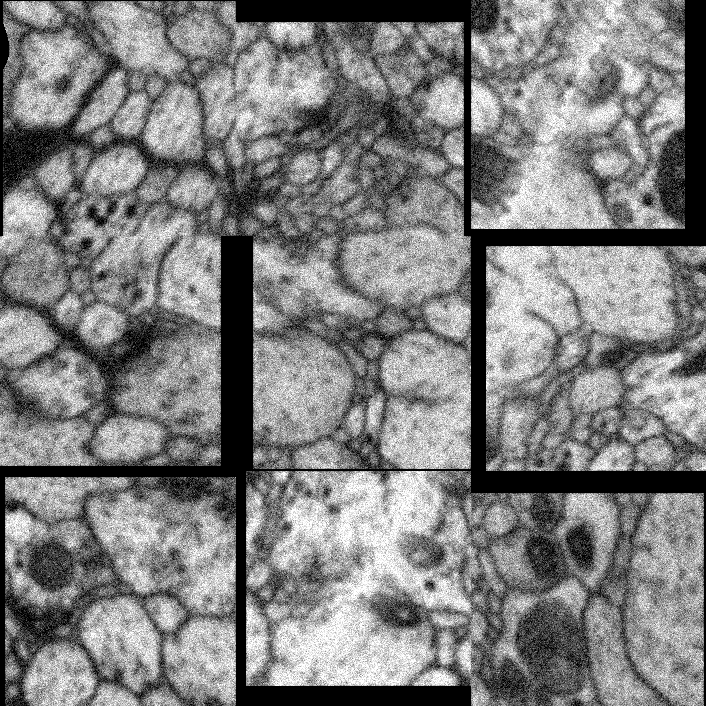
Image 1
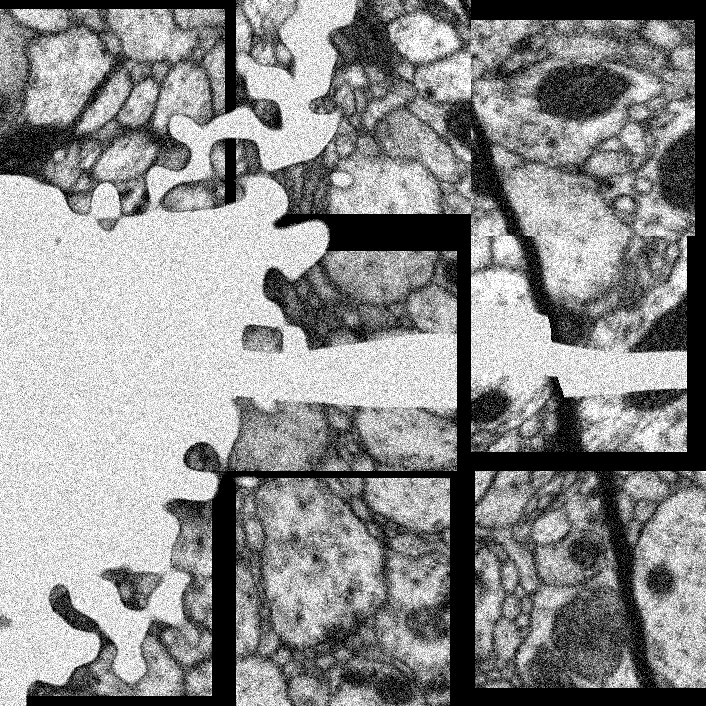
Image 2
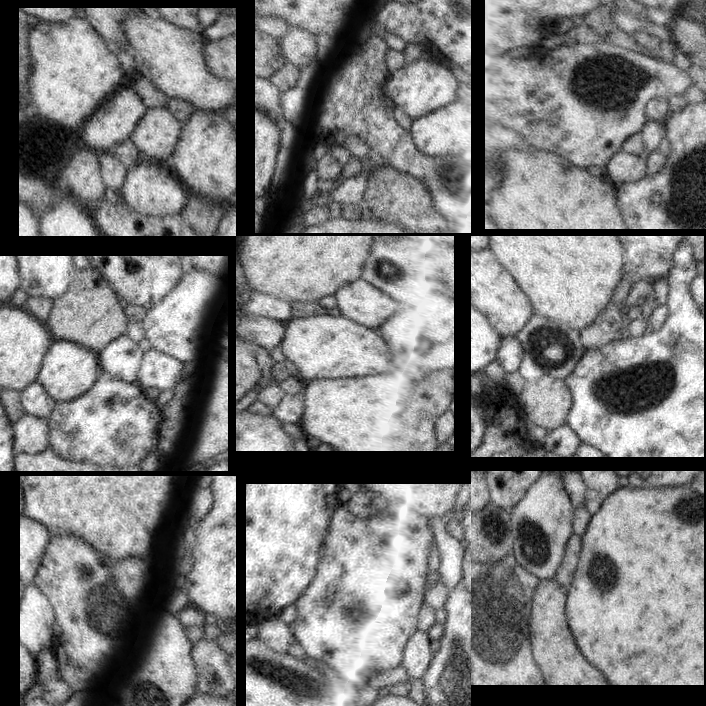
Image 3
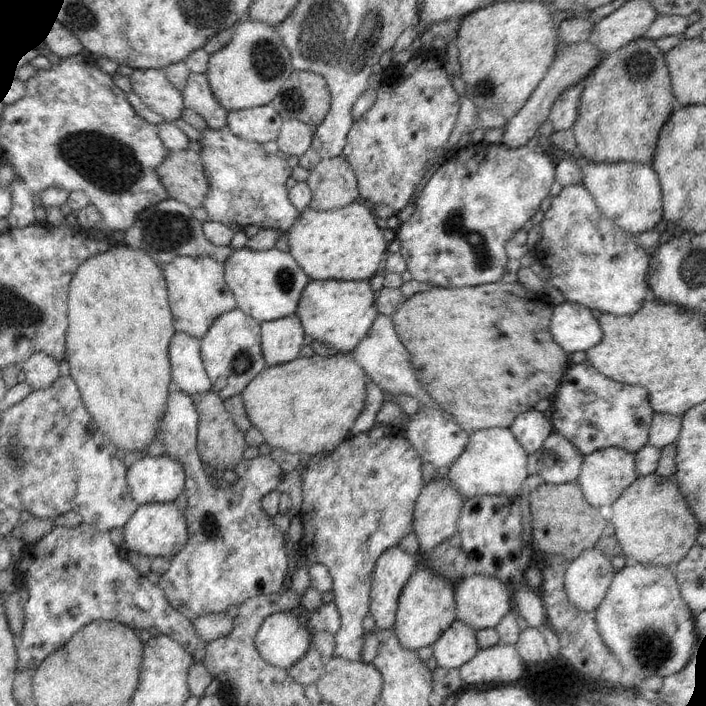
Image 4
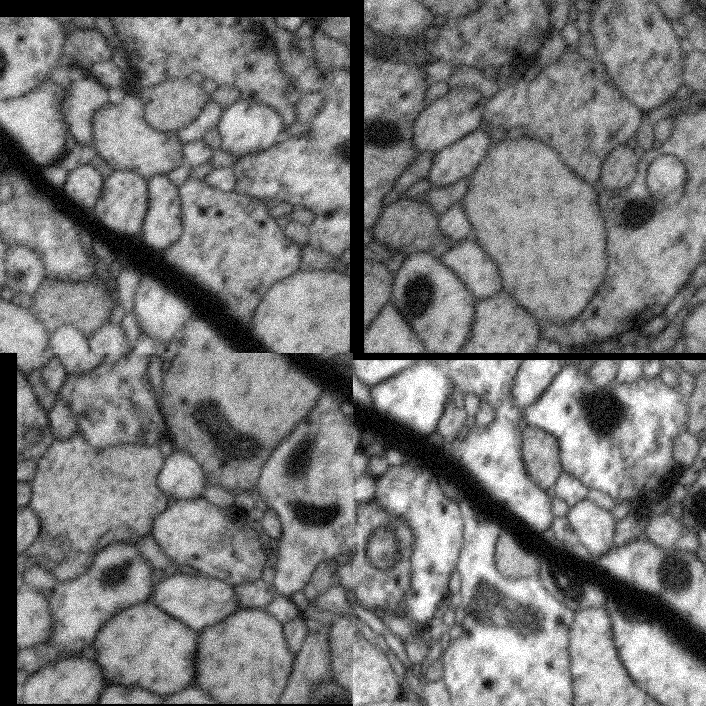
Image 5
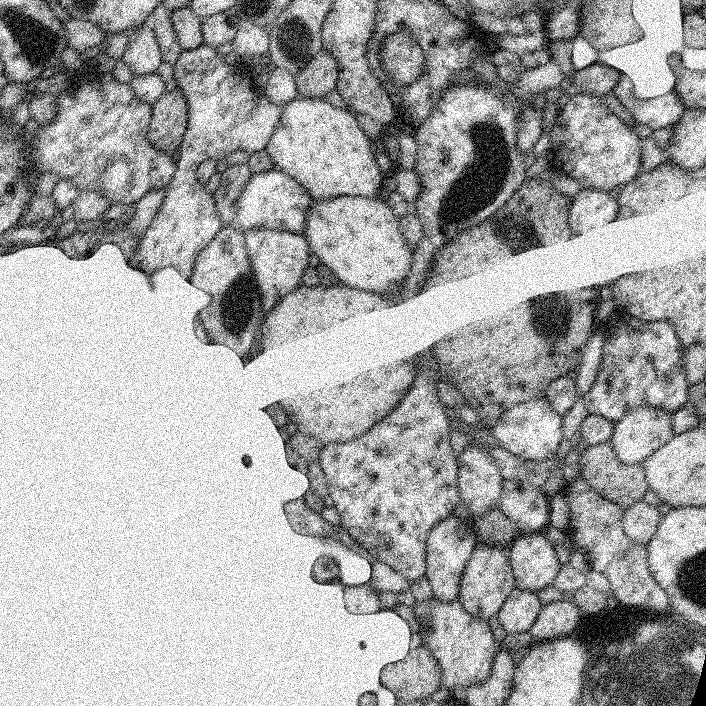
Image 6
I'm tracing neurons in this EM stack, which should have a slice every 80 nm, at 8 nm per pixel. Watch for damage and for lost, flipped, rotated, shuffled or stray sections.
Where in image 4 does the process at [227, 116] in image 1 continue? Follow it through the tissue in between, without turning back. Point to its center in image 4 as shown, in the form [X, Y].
[392, 571]

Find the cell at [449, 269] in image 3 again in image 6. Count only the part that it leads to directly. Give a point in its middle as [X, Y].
[224, 115]

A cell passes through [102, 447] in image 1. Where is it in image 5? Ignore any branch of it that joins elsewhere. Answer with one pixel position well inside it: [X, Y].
[181, 478]

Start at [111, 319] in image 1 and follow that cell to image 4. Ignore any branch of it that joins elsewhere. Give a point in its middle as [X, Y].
[529, 430]

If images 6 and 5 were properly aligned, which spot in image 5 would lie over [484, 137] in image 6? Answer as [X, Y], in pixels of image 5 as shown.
[312, 511]

